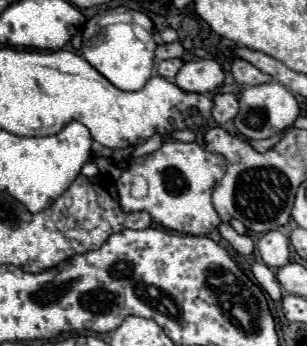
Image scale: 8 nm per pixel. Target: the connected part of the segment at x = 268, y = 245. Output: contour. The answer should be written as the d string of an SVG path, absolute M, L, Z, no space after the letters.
M270 230L266 232L258 244L256 244L262 260L270 268L286 266L290 260L290 248L288 248L288 236L282 230Z

